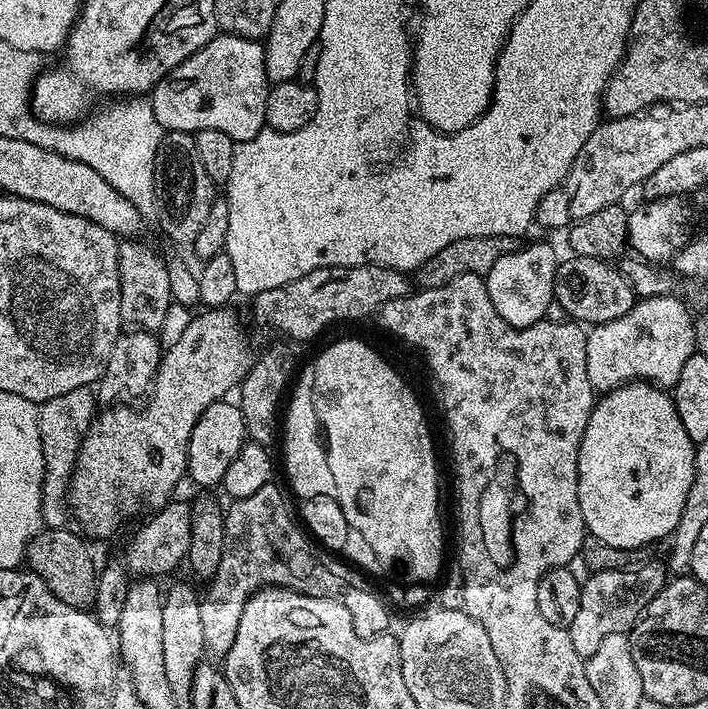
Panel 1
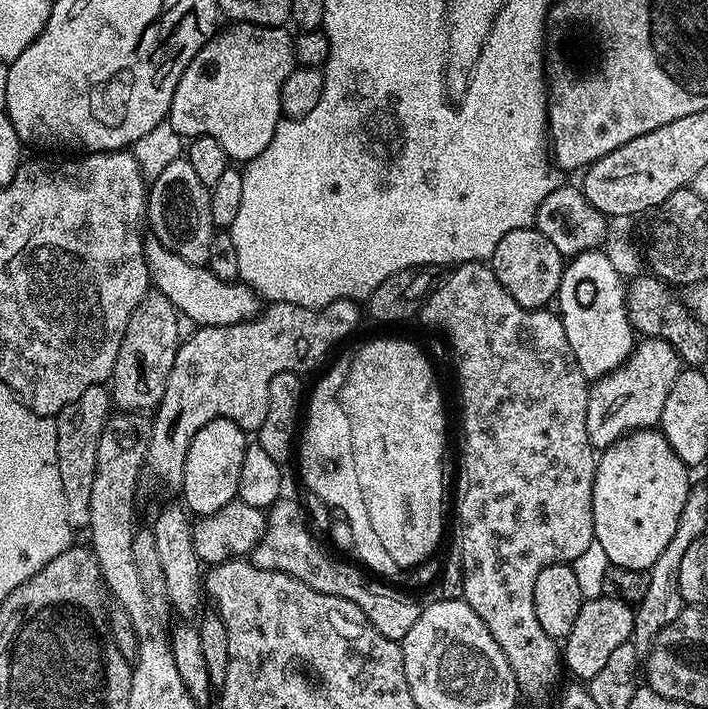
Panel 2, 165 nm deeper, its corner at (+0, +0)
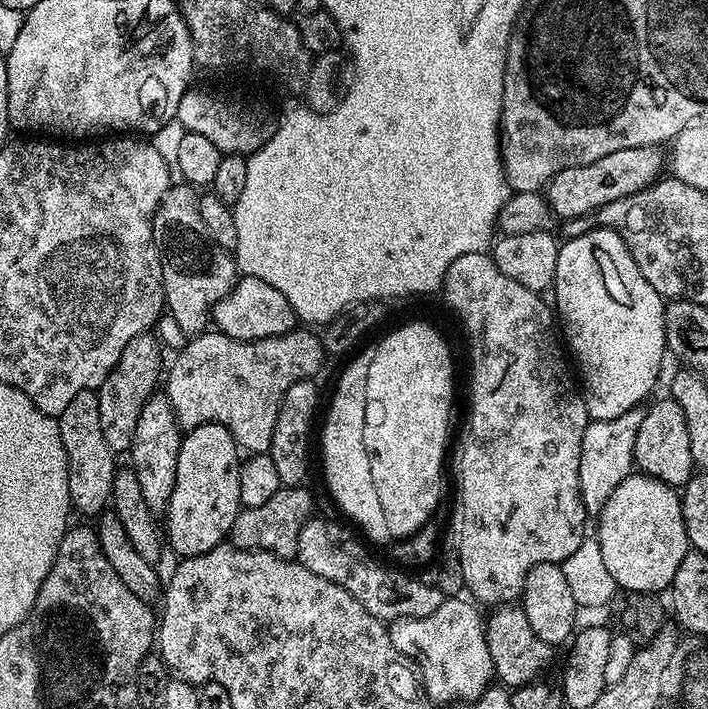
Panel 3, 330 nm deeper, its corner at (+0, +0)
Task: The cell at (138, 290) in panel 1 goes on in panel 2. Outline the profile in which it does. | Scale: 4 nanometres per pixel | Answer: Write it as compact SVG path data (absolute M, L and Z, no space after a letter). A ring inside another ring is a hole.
M149 290L142 302L138 302L134 314L130 314L130 322L126 322L126 334L122 338L122 346L118 346L118 358L110 377L110 400L115 407L117 404L120 412L147 413L147 408L148 411L155 409L164 397L166 378L170 378L174 358L182 343L178 334L179 316L170 298L155 290Z

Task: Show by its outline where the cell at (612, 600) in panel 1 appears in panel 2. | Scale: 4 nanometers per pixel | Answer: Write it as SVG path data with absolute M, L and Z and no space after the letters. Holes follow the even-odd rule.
M601 595L585 599L582 610L578 610L578 618L570 634L562 642L562 664L565 669L573 672L575 679L587 682L602 670L603 664L610 658L610 650L629 643L634 630L636 613L633 605L625 600L617 600L615 596Z

